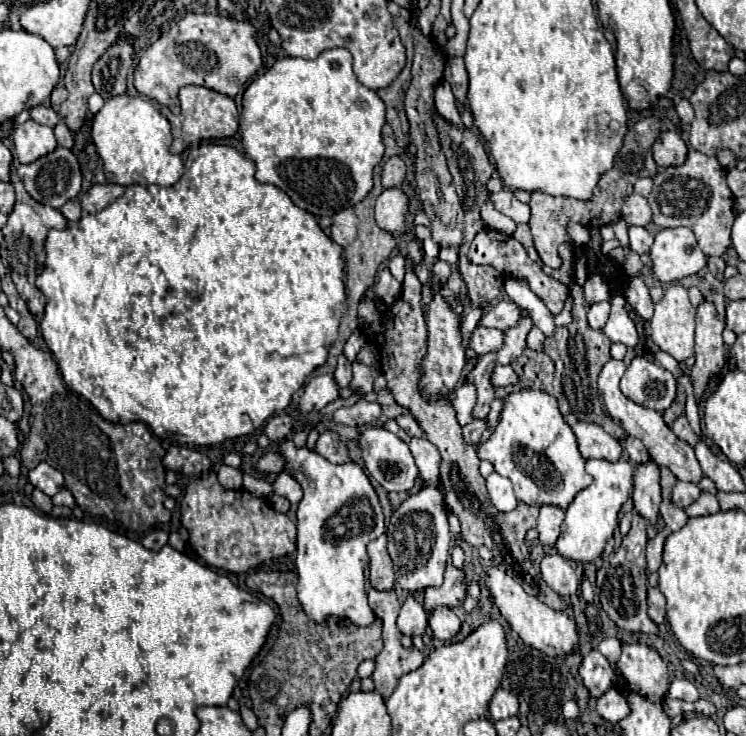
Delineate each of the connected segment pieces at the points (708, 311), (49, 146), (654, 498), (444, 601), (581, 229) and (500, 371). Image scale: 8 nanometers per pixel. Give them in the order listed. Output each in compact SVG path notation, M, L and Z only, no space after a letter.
M704 300L698 306L698 312L696 312L696 362L690 370L690 380L692 380L692 386L694 386L696 402L700 402L700 398L704 396L704 390L706 390L708 380L712 378L712 374L718 374L724 368L726 346L724 346L724 340L722 340L722 330L724 330L724 320L718 318L718 312L716 312L714 304Z
M28 120L14 130L14 150L20 164L30 164L56 148L54 130Z
M654 462L650 464L640 464L636 466L634 472L634 492L632 492L632 502L634 510L644 516L650 524L656 524L660 512L660 476L658 476L658 466Z
M448 564L444 572L444 584L438 588L426 588L426 598L424 598L424 608L426 612L432 612L438 606L462 606L466 598L466 582L464 582L464 572Z
M570 224L570 238L572 238L574 246L584 246L590 240L590 232L582 224Z
M498 366L494 370L492 380L494 380L494 386L514 386L514 384L518 384L518 376L512 370L512 366Z

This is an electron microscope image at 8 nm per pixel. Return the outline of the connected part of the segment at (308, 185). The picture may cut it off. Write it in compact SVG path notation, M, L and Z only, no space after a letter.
M346 48L324 50L314 60L286 56L258 76L244 92L239 120L243 149L256 162L256 180L274 184L316 216L332 216L358 204L372 188L372 170L384 154L380 130L386 106L374 90L364 88L352 72L352 54Z

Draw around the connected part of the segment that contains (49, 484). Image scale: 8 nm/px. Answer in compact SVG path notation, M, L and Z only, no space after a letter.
M40 462L34 470L30 470L28 478L30 478L32 486L40 488L48 496L54 496L56 492L60 492L64 488L64 476L62 476L62 472L56 470L56 468L52 468L46 462Z

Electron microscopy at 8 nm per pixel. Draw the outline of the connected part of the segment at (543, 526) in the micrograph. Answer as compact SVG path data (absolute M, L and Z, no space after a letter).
M542 506L538 516L538 540L544 546L554 548L560 536L560 524L564 520L564 510L558 506Z

